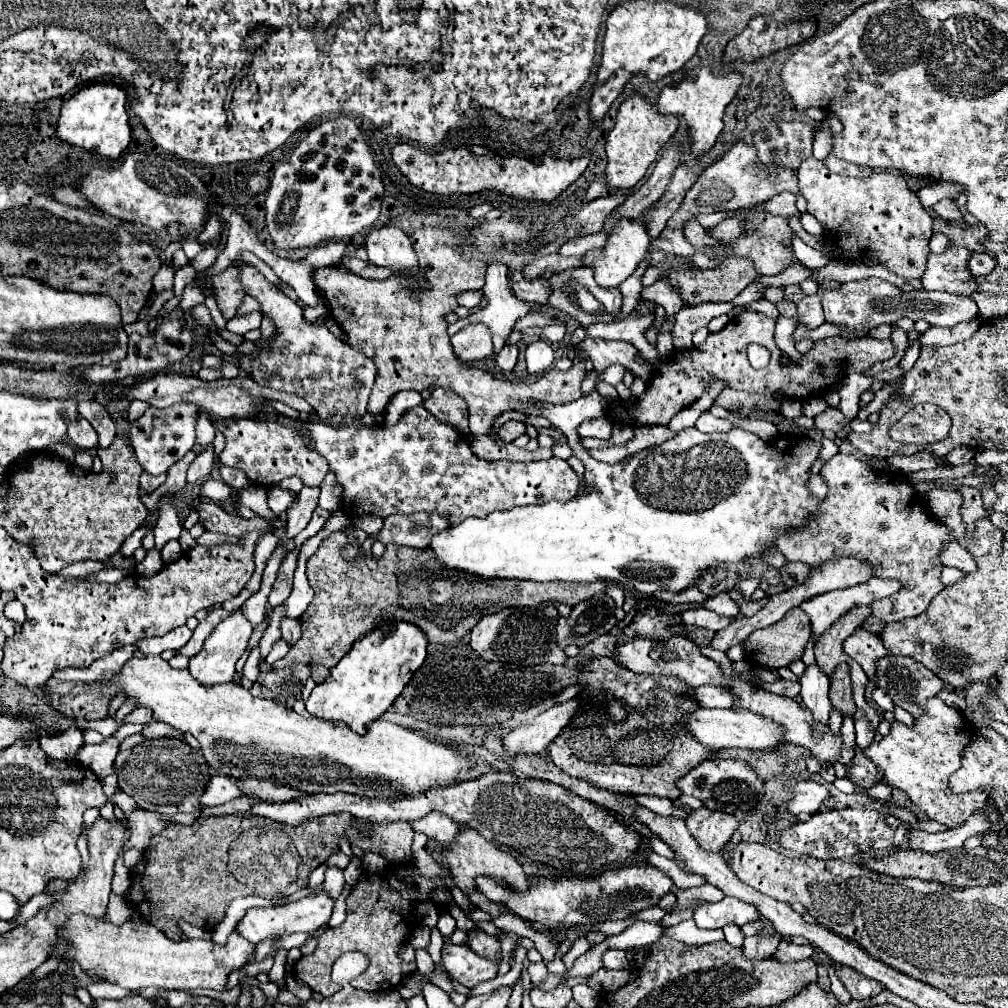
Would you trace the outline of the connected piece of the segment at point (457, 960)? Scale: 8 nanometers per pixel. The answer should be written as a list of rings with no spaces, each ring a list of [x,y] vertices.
[[[445,944],[441,960],[449,976],[467,988],[475,988],[477,984],[495,978],[499,970],[497,962],[477,956],[467,944]]]

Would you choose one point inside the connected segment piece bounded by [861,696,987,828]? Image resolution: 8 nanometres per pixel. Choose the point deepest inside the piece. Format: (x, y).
(918, 759)

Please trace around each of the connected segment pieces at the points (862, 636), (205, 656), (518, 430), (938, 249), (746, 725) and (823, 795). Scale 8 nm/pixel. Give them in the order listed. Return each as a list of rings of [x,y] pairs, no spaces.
[[[857,628],[843,644],[845,652],[861,664],[869,678],[875,678],[875,660],[887,656],[887,648],[877,634],[871,634],[865,628]]]
[[[237,608],[221,624],[217,624],[217,628],[213,630],[213,634],[205,640],[201,652],[189,660],[189,672],[199,682],[203,682],[207,686],[217,684],[217,682],[231,682],[233,676],[235,676],[235,662],[243,656],[243,652],[247,648],[247,642],[251,638],[251,632],[253,632],[253,624]]]
[[[509,420],[509,422],[505,422],[499,430],[497,430],[497,434],[505,440],[505,442],[513,442],[517,436],[521,436],[521,434],[525,434],[525,422],[517,422],[517,420]]]
[[[933,234],[929,248],[931,248],[933,254],[943,254],[945,248],[951,246],[951,244],[953,244],[953,240],[949,236],[945,236],[945,234]]]
[[[699,708],[693,714],[683,718],[689,732],[707,748],[747,748],[747,750],[765,750],[777,748],[783,744],[783,730],[777,724],[771,724],[765,716],[755,712],[747,712],[745,708],[729,708],[729,710],[709,710]]]
[[[803,780],[795,784],[795,792],[793,792],[789,810],[795,816],[813,816],[815,812],[819,812],[819,808],[823,806],[827,798],[831,798],[831,792],[823,784]]]

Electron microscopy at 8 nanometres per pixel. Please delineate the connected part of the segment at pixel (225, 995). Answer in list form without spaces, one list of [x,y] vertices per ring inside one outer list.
[[[237,985],[229,991],[217,992],[211,989],[205,990],[193,990],[193,992],[187,992],[190,995],[207,996],[212,999],[222,1001],[224,1004],[237,1004],[239,996],[242,994],[242,985]]]

